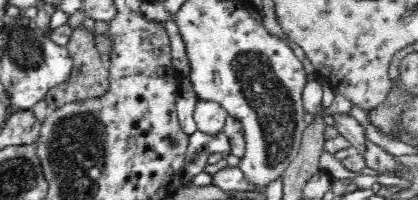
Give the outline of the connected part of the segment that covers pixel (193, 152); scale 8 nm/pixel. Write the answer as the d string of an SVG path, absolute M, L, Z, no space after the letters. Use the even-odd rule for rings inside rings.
M221 131L219 134L209 136L202 132L194 132L189 136L189 146L185 154L183 176L181 182L188 183L195 174L203 171L207 164L207 157L213 152L229 156L231 154L231 143L229 137Z

